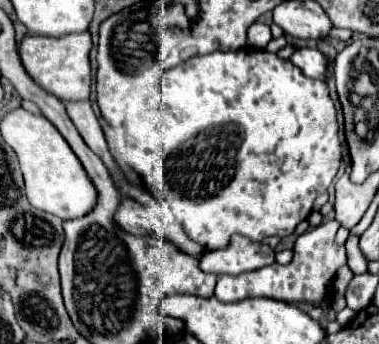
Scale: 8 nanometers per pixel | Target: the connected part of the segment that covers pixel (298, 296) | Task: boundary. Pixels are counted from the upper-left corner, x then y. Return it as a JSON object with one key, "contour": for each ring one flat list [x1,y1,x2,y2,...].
{"contour":[[330,219,318,225,314,231,302,233,294,243,294,257,288,265,272,263,264,269,240,273,240,275,220,275,216,283,214,295,220,301,240,301,246,297,270,297,276,301,292,303,310,303,310,317,314,321,322,321,326,317,326,307,322,305,330,299,330,281,334,279,336,271,346,265,346,249,344,245,336,245,334,237,340,229,340,223]]}

